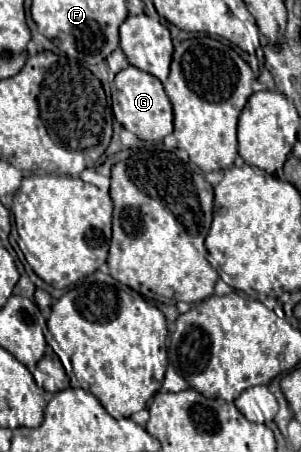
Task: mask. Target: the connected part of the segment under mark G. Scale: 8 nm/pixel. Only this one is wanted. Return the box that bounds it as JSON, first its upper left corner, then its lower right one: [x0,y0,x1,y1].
[111,65,173,141]

